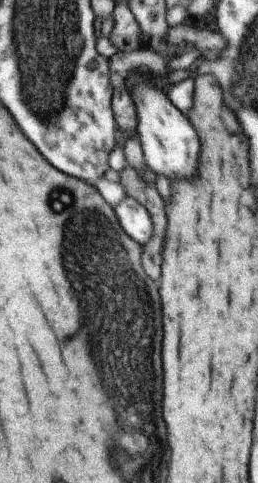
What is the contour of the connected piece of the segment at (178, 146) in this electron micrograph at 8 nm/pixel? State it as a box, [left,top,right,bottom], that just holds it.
[125,68,200,179]

